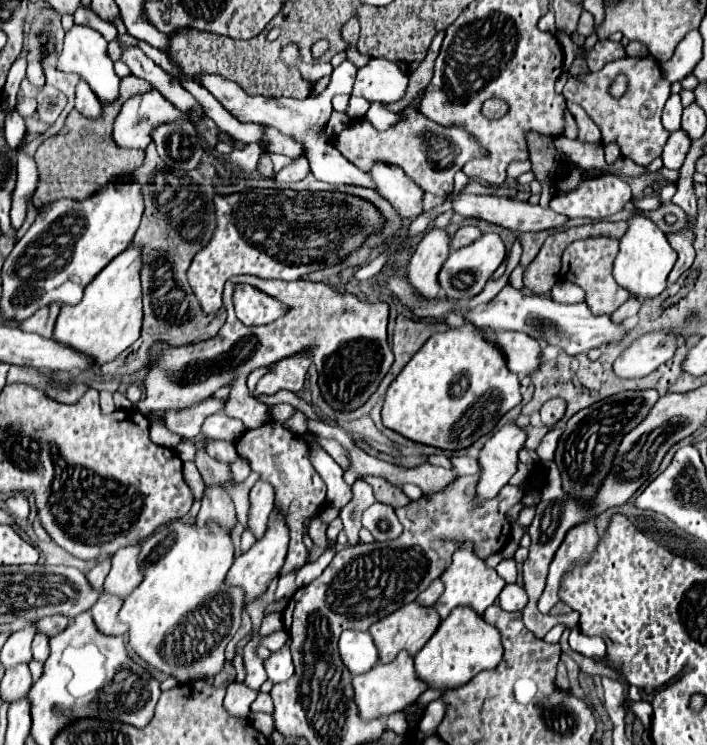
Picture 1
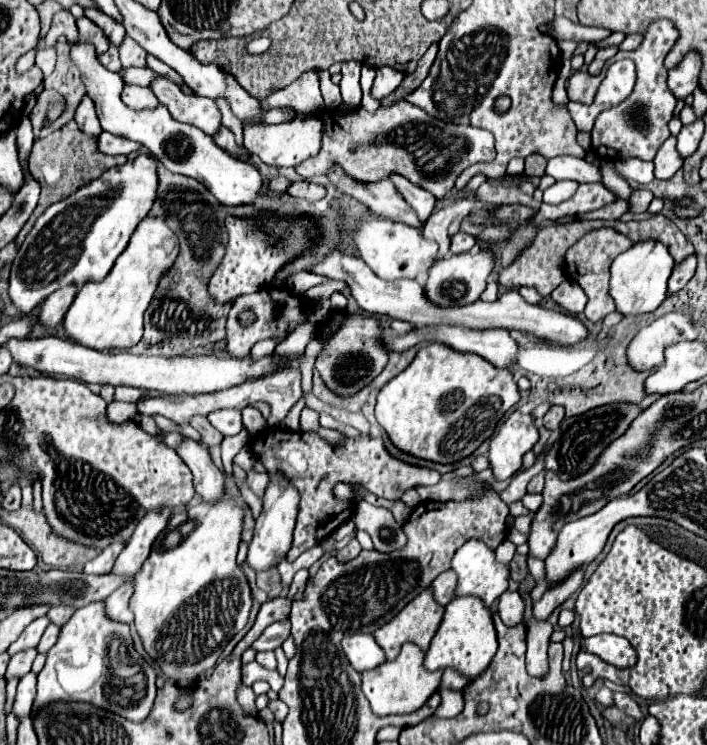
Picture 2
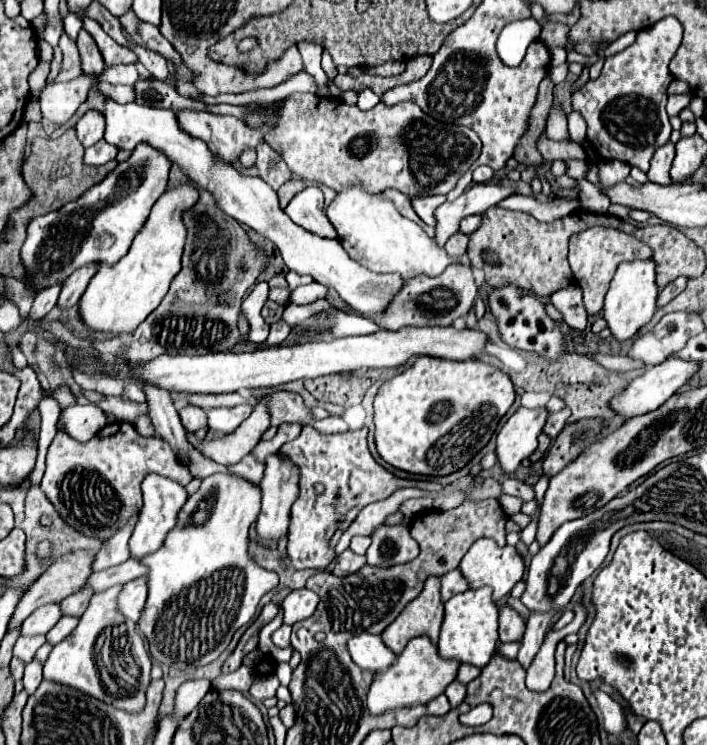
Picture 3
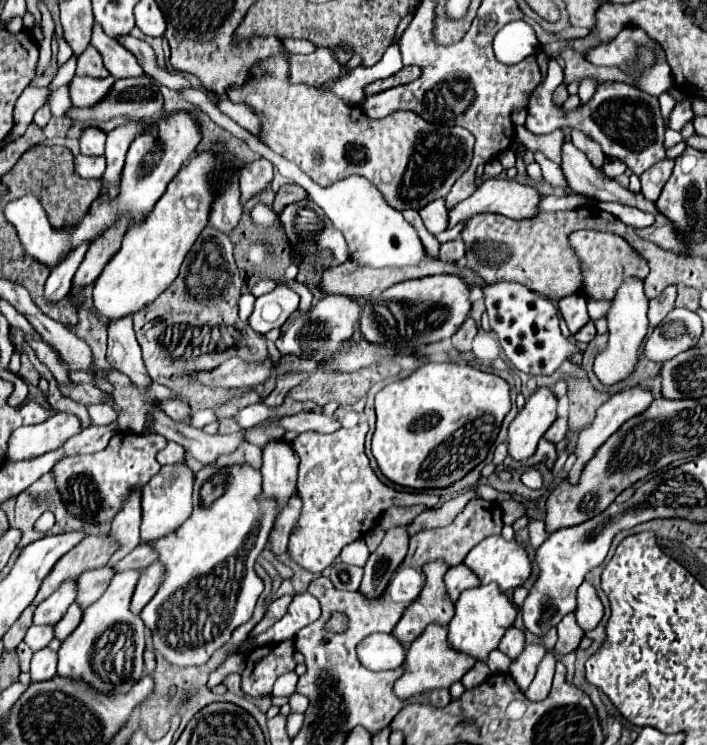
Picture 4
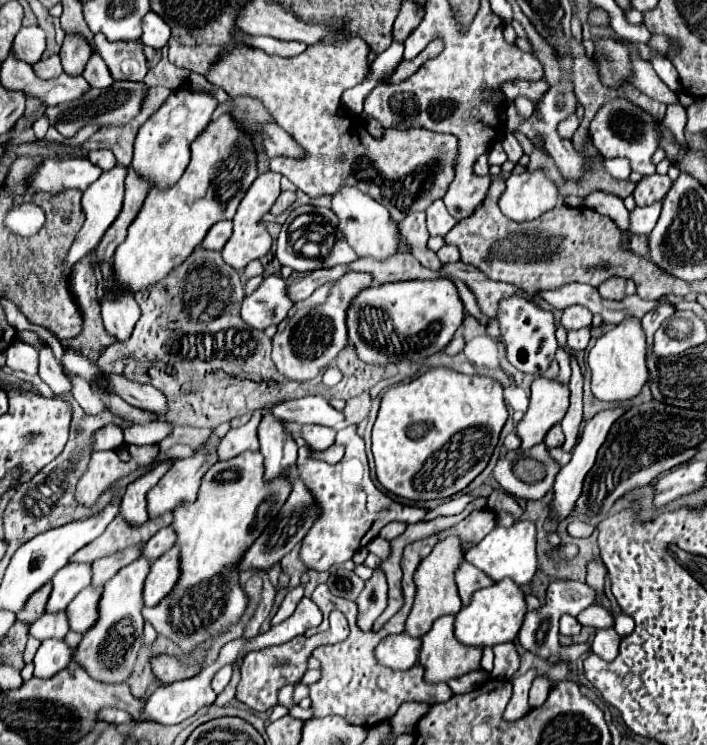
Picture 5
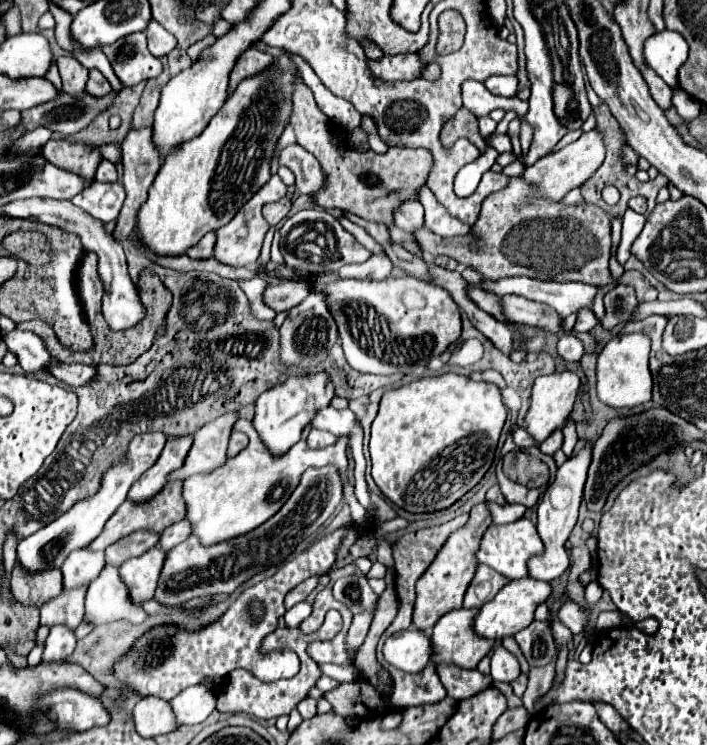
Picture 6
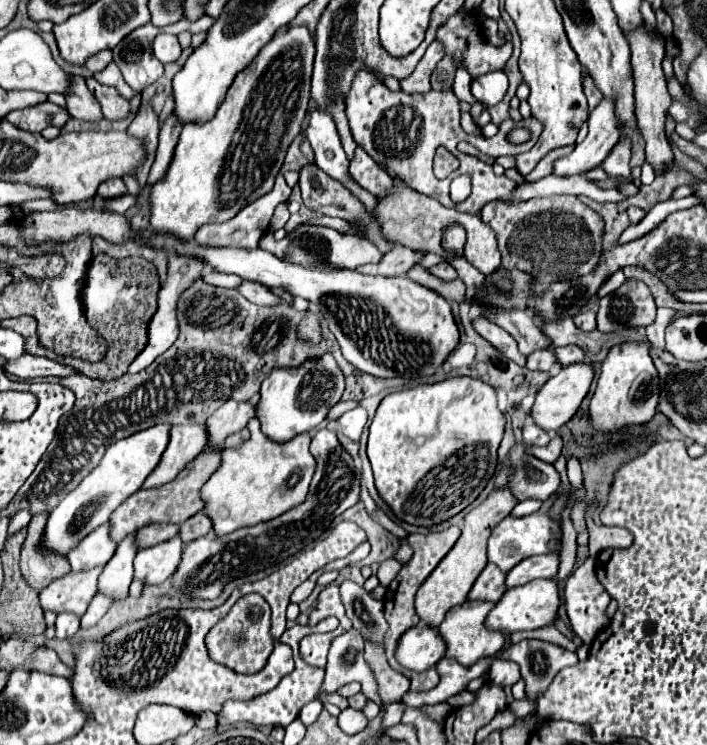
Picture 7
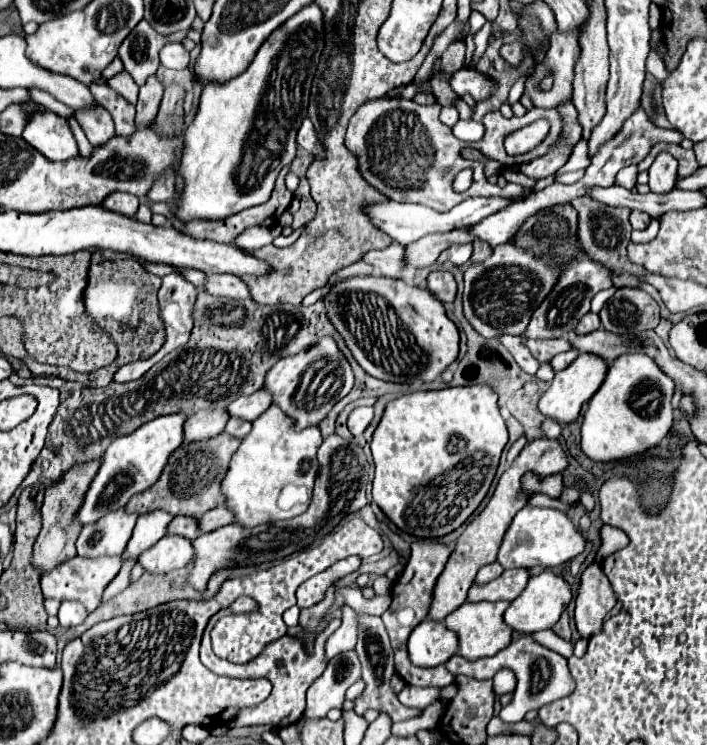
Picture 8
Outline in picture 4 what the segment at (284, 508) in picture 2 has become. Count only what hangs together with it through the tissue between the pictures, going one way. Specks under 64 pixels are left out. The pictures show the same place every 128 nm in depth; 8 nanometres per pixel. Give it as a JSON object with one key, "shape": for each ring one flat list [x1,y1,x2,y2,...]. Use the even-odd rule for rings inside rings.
{"shape":[[270,440,262,448,262,498,274,498,278,508,282,508,288,498,296,492,298,476,298,456,294,454,290,442]]}

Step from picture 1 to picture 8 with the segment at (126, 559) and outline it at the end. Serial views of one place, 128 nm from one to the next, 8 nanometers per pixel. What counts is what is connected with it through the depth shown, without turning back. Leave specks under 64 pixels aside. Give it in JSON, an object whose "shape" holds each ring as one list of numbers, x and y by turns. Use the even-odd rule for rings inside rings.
{"shape":[[260,388,258,392,250,394,250,396,240,396,238,400,234,400,228,406,230,416,234,418,242,418,242,420,256,420,260,414,264,414,272,404,270,392,266,388]]}

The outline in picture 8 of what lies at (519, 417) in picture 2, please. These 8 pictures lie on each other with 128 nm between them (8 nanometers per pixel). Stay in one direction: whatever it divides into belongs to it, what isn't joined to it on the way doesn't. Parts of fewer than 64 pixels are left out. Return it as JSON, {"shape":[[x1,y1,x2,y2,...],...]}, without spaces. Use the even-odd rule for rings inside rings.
{"shape":[[580,352,578,358,562,372,556,372,550,388,542,394,538,406,540,406,540,412,546,416,546,418,552,418,552,420,558,420,560,424,568,424,568,422,574,422,582,410,582,406,596,394,596,390,602,386,604,378,606,378,606,372,608,372,608,364,604,358,596,356,596,354,586,354,586,352]]}

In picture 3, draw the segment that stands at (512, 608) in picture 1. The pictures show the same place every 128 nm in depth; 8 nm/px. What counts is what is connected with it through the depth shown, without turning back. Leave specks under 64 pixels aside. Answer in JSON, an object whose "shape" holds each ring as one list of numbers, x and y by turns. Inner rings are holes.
{"shape":[[502,606,500,612,500,642,520,642,524,634,524,622,516,610]]}

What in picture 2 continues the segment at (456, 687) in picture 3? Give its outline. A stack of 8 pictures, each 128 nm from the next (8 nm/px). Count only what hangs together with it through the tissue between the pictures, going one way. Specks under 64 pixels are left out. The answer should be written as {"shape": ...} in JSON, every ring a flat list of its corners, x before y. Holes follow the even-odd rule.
{"shape":[[440,688,440,694,442,694,442,702,440,702,434,716,438,716,438,718,458,716,462,712,462,708,464,708,462,692,460,690,450,690,450,688]]}

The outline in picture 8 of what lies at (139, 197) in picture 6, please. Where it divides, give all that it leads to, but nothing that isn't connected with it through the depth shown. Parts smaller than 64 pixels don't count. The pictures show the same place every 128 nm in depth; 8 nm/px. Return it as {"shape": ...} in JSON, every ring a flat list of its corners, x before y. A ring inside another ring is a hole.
{"shape":[[150,76,146,84,140,88,140,96,136,102,136,124,138,126,146,126,148,122,156,118,162,92,164,92,164,86,156,76]]}

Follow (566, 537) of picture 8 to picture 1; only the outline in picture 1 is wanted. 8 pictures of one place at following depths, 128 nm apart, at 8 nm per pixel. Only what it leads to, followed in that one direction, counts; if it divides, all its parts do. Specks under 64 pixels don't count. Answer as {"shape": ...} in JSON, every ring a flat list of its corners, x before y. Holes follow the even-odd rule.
{"shape":[[470,542,462,544,452,554,452,564,444,570,442,582,444,582,444,594,434,604,434,608,440,614,440,618,446,618,452,612,452,608,456,608,456,606,470,606,478,614,484,614,484,610,490,604,494,604,494,600,498,598,500,590,506,586,506,582,498,576,498,572,494,568,488,568,486,562,474,554,474,546,470,546]]}

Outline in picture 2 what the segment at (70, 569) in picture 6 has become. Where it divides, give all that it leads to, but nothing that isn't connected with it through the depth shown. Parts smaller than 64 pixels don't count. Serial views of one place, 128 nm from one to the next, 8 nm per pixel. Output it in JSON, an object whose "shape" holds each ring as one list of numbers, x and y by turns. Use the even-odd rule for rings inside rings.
{"shape":[[42,616,42,618,36,618,34,622,30,622,30,624,24,628,22,636,18,636,18,640,10,644,8,654,14,656,14,654,20,652,20,650,26,650,26,648,34,648,34,646,38,646,38,642,40,642,40,638,42,638,42,632,46,630,48,624,50,624,48,616]]}

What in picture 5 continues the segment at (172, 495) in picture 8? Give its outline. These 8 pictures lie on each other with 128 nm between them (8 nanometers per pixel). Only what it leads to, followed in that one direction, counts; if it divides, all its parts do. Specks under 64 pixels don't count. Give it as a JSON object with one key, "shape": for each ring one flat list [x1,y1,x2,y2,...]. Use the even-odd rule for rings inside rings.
{"shape":[[172,512,164,514,164,518,150,518,142,526,130,526,118,514,100,538,90,542,90,546,84,546,82,550,78,550,78,554,74,554,74,558,70,558,70,560,72,562,94,562,102,556,108,556,108,554,114,554,116,550,122,550,122,546,126,548,134,542,136,544,148,542,160,528,170,526,170,522,172,522]]}

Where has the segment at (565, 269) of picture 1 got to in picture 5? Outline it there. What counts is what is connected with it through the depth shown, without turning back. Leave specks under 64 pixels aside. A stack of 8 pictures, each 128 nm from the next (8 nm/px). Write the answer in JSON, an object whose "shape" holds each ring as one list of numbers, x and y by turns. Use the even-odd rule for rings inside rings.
{"shape":[[610,278,604,284,600,284,598,292,606,300,622,300,630,294,636,294,636,286,632,280,626,280,626,278]]}

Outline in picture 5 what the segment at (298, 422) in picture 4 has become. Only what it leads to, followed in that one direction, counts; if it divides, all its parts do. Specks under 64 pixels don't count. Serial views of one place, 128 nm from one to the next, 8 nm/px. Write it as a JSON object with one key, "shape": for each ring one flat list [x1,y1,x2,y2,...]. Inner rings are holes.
{"shape":[[304,426,302,428,302,438,308,444,334,444,336,438,336,430,334,428,326,428,326,426]]}

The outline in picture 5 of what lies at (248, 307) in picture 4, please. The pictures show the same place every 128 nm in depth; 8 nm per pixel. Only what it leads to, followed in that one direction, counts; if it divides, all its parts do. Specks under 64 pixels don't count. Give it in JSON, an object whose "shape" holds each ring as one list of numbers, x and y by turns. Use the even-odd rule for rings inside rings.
{"shape":[[253,260,252,262,250,262,248,266,246,266,246,268,240,272,243,287,245,286,249,278,262,275,263,272,264,267,259,260]]}

